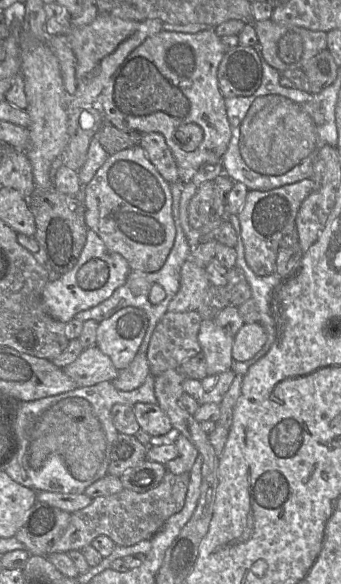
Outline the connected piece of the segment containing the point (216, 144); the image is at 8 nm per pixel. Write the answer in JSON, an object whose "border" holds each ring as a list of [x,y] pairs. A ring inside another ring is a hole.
{"border":[[[213,29],[201,31],[199,33],[182,33],[175,31],[162,30],[157,34],[150,36],[144,40],[138,47],[136,47],[123,61],[123,63],[117,68],[114,74],[109,79],[106,86],[103,88],[100,98],[98,100],[98,106],[100,107],[105,120],[109,121],[113,126],[121,131],[137,131],[142,134],[156,132],[164,136],[165,141],[170,148],[173,157],[175,159],[179,179],[182,183],[186,184],[193,180],[196,172],[206,164],[222,162],[222,157],[226,152],[230,139],[231,139],[231,127],[227,117],[225,98],[222,95],[218,85],[218,67],[226,53],[225,47],[221,41],[221,38],[215,33]],[[194,123],[203,129],[203,139],[196,149],[193,151],[183,150],[180,144],[177,142],[175,132],[179,126]]]}

